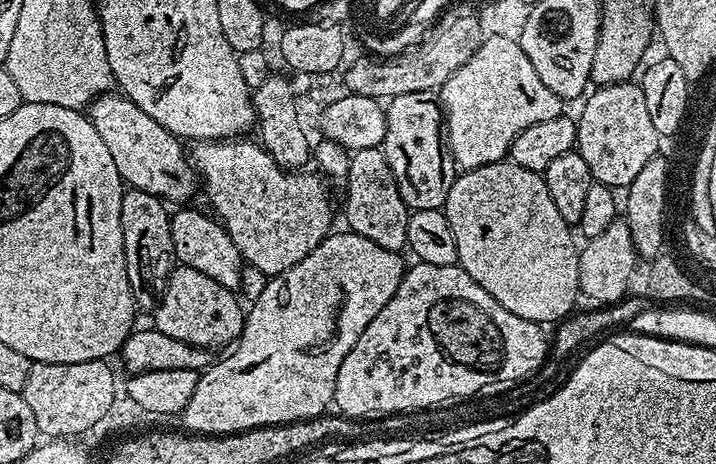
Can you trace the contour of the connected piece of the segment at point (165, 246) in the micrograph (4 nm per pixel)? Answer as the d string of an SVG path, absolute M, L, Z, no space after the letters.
M128 188L125 191L122 198L122 230L124 231L126 278L130 278L130 290L141 309L148 307L151 309L154 298L164 295L164 290L168 286L168 278L174 271L171 221L172 218L165 201L137 188Z

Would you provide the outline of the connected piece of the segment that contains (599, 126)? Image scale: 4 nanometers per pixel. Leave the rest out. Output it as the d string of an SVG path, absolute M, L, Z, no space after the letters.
M639 83L606 84L595 90L596 93L593 91L583 101L584 109L576 120L576 148L582 158L586 158L586 166L590 166L595 183L624 190L638 178L642 166L661 151L662 137L654 130L646 107L646 94L642 94Z

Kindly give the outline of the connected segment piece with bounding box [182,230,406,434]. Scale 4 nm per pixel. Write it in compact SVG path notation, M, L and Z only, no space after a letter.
M336 230L325 236L324 241L314 250L310 250L310 254L306 254L306 258L302 258L302 262L295 264L290 271L280 272L277 276L263 281L264 289L257 294L252 309L250 307L247 309L244 329L240 331L240 339L235 341L234 347L231 349L233 352L229 356L222 357L221 360L219 357L209 368L203 369L199 373L194 394L182 413L185 424L183 427L189 433L244 432L248 428L261 428L263 424L291 424L294 420L310 420L314 416L323 416L329 411L330 405L333 403L332 395L336 389L338 370L342 366L346 354L350 354L354 342L358 342L358 338L362 338L362 330L366 330L366 326L370 326L370 322L374 322L374 314L378 314L378 310L382 310L382 306L386 306L386 302L390 302L390 298L394 298L394 290L398 290L406 271L406 263L404 264L403 255L400 252L386 250L382 246L378 246L378 242L370 242L370 238L362 238L357 232L343 231Z

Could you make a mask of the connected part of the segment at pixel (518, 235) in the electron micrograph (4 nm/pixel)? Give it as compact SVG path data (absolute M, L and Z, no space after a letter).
M508 158L496 164L461 171L450 186L450 194L442 211L450 222L450 230L454 230L459 267L470 274L470 278L474 278L474 282L478 282L486 294L506 306L510 314L518 314L518 318L534 320L544 326L547 320L559 322L565 319L577 307L576 296L581 295L577 237L554 207L554 198L550 198L550 190L546 190L541 173L526 170L526 166L518 166Z

